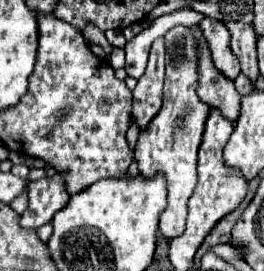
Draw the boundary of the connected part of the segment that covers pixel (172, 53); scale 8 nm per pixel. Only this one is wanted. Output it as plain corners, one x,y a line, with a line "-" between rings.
174,26
166,32
166,82
164,104
160,112
150,120
150,126
140,132
136,142
136,160
140,174
150,178
156,172
166,174
168,182
168,206
160,216
160,232
168,240
182,234
188,214
188,198
196,186
196,152
204,132
208,106
196,94
196,50
190,28

